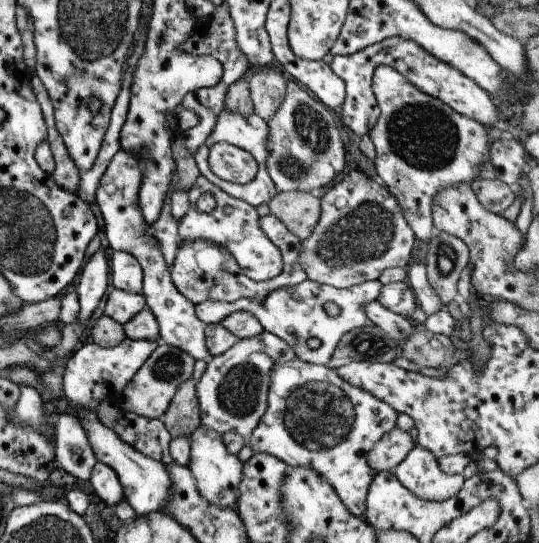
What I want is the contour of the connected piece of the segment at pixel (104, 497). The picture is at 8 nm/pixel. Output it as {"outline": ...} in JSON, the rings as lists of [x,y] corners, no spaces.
{"outline":[[[97,462],[88,480],[95,495],[109,507],[115,507],[120,501],[125,500],[123,486],[111,466]]]}

